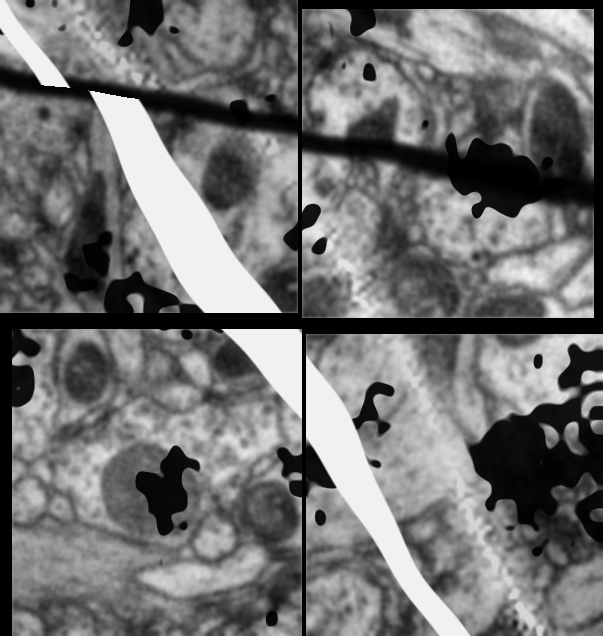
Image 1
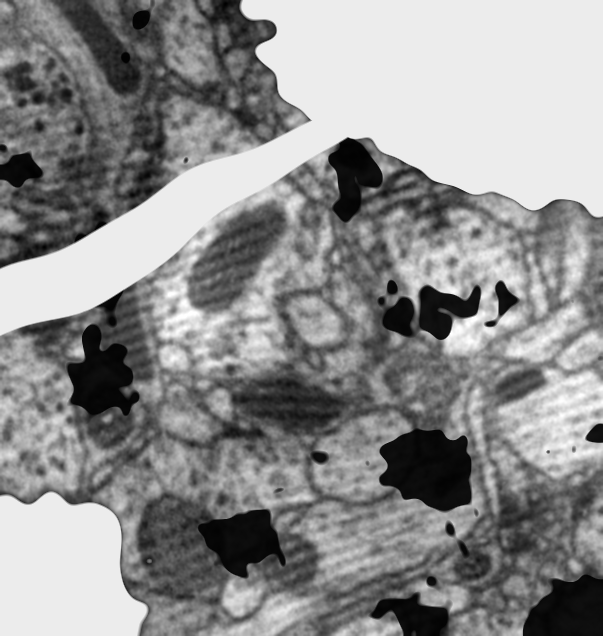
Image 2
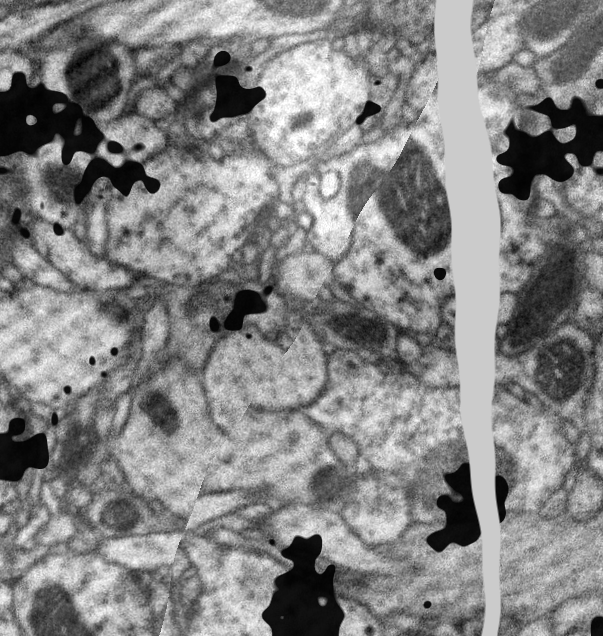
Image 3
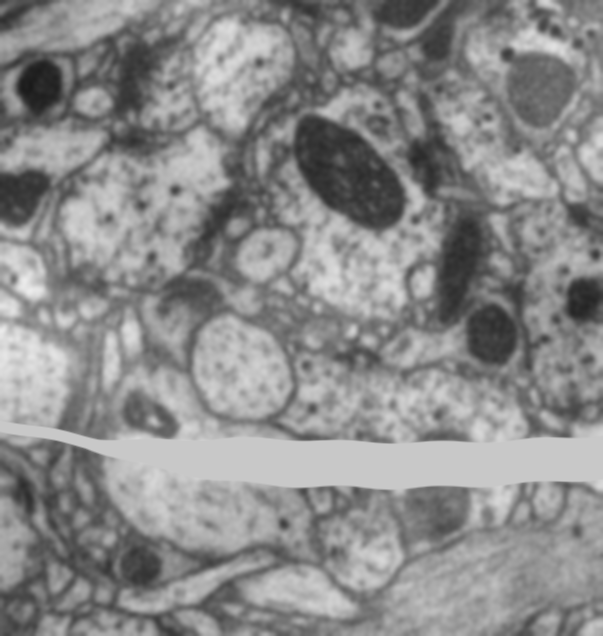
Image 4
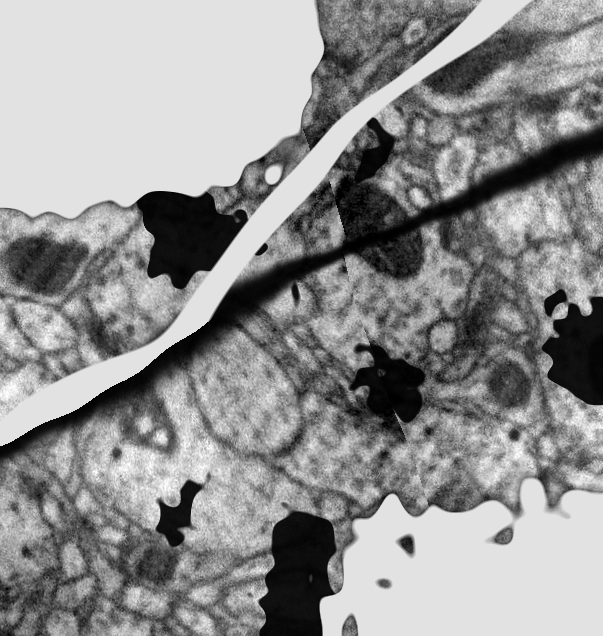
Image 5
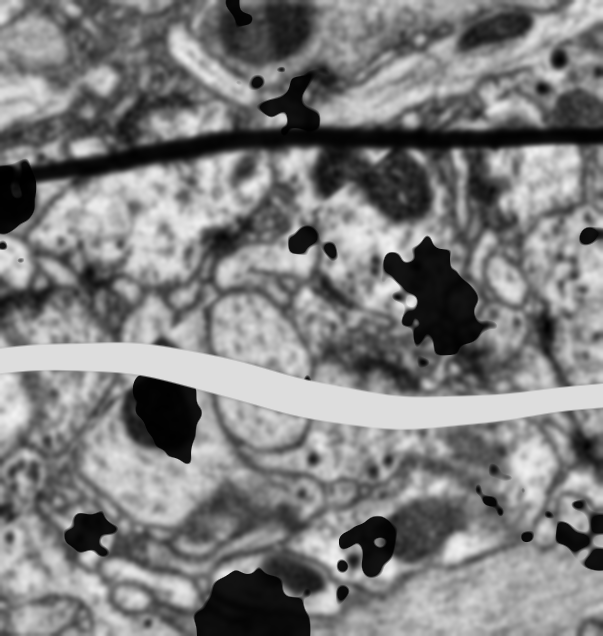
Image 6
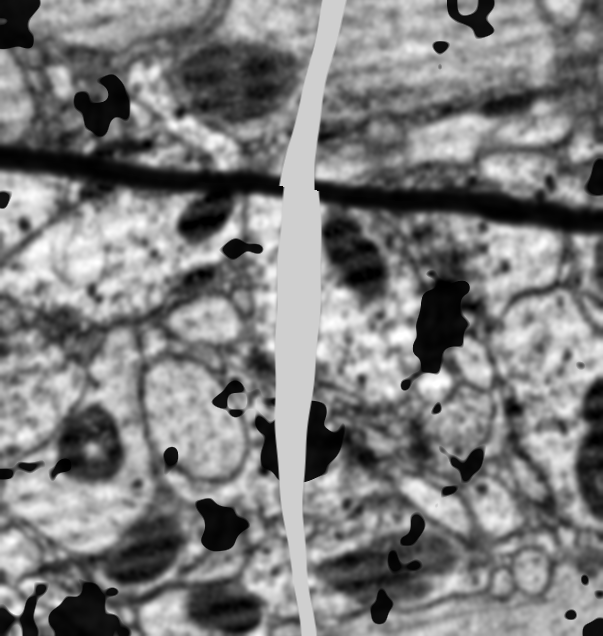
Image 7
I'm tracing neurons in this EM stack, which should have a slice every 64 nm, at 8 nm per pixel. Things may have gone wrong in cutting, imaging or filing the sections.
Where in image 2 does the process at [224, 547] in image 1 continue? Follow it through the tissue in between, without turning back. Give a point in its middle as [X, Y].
[242, 589]

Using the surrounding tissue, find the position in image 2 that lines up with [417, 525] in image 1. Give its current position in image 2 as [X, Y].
[420, 574]

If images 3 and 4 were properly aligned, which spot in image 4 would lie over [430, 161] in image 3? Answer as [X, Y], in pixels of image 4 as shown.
[366, 145]

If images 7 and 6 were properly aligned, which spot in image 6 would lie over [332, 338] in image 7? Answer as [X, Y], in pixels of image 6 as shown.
[360, 258]

